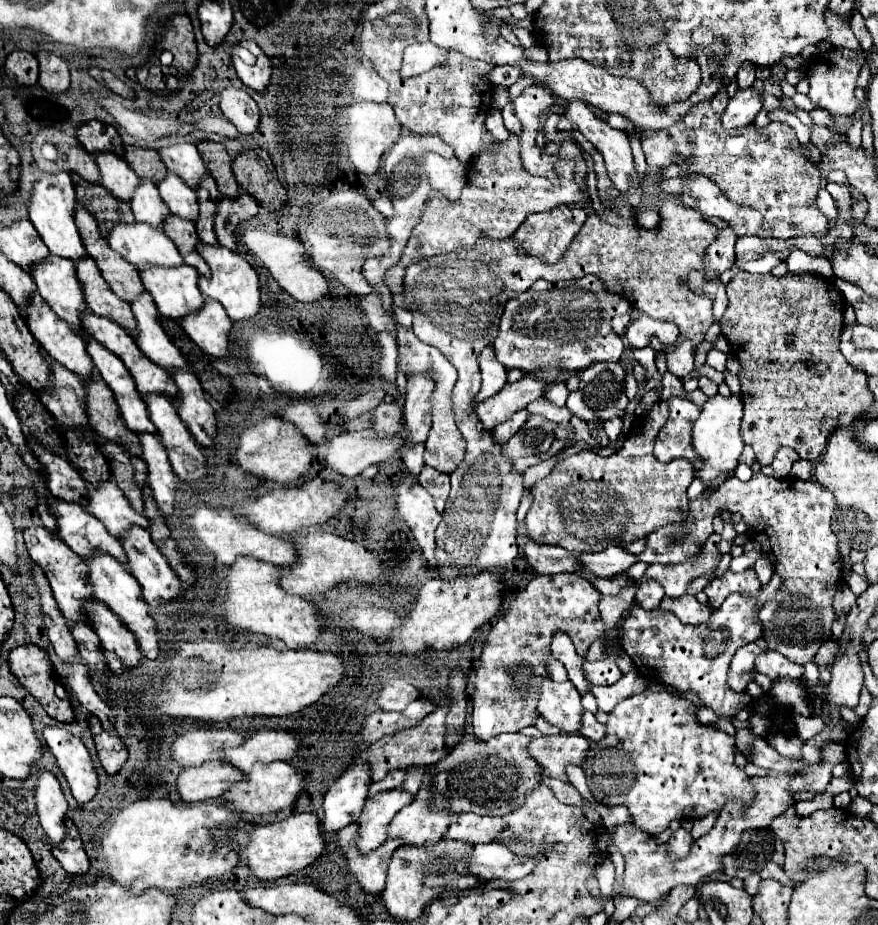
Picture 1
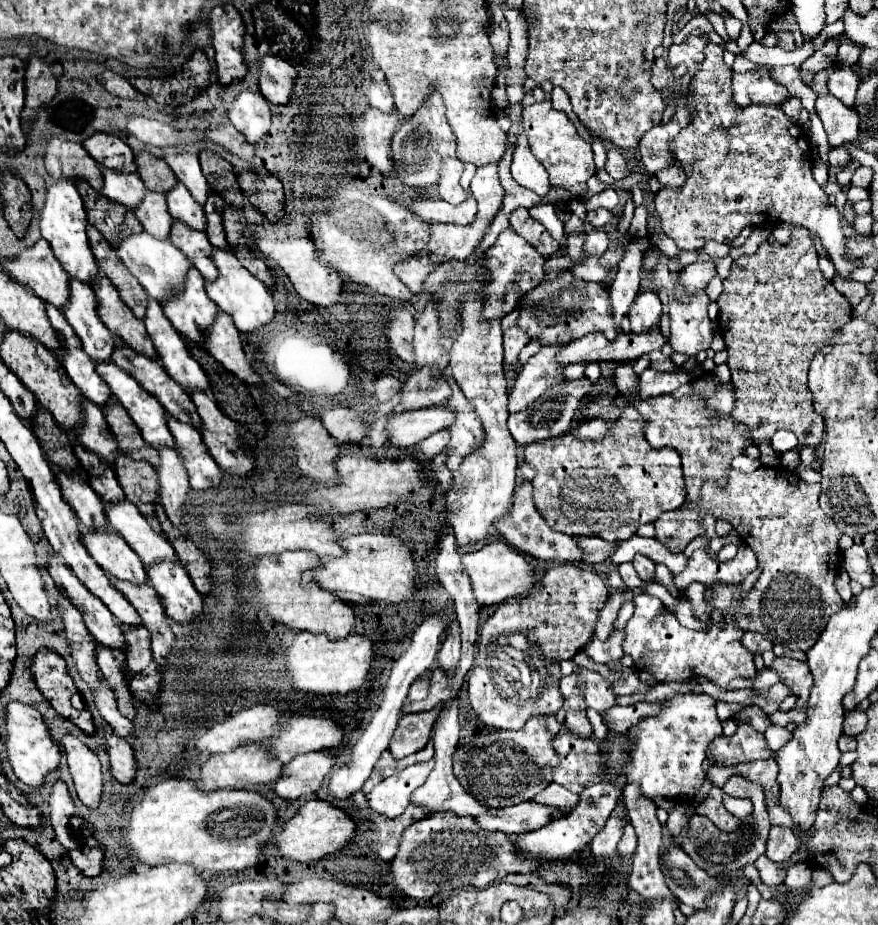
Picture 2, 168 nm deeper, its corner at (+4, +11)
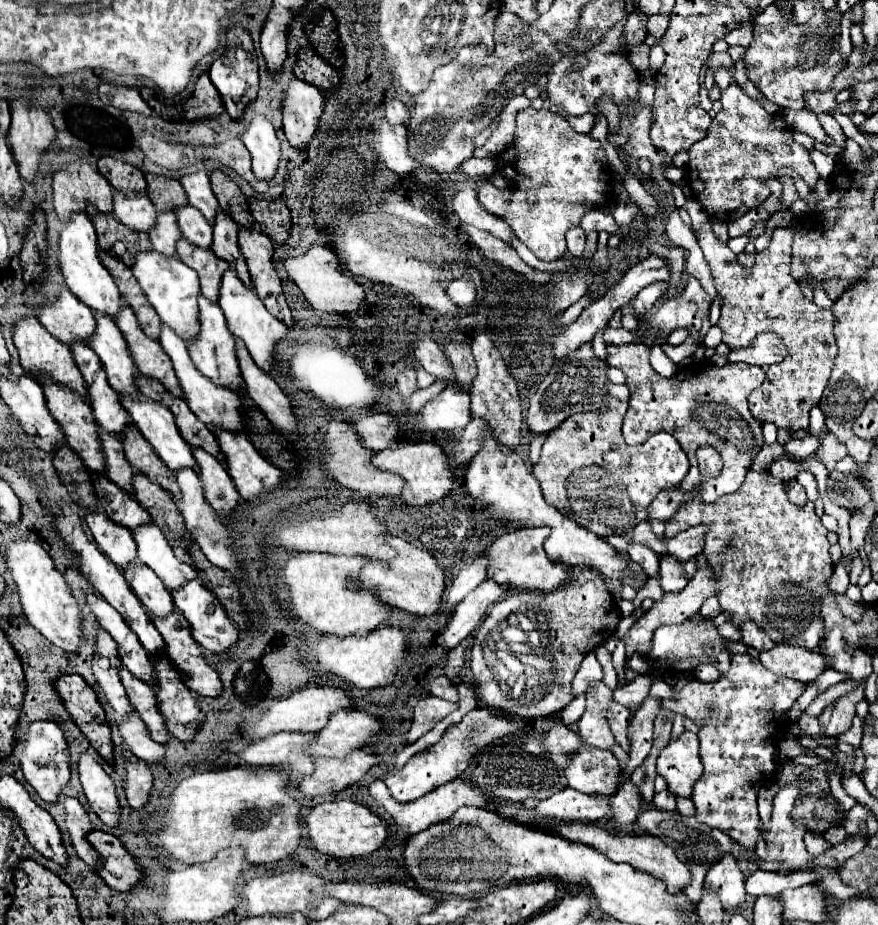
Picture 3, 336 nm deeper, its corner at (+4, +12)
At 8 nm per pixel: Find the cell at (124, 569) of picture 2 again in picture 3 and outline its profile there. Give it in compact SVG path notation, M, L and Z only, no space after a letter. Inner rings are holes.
M132 563L132 567L124 569L122 573L130 589L142 601L142 605L148 605L148 609L152 609L154 613L160 613L160 617L166 617L172 611L174 607L172 595L152 569L148 569L142 563Z

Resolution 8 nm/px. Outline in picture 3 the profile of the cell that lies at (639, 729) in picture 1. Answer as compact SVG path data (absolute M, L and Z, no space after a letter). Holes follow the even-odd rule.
M684 731L678 739L670 739L658 755L658 775L668 783L668 789L678 797L690 797L696 781L702 777L698 755L698 735Z

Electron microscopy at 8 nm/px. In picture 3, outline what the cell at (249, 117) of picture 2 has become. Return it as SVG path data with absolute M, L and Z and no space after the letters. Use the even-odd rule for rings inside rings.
M256 115L248 129L240 133L242 143L252 155L252 171L260 179L272 179L280 161L280 141L272 123L264 115Z

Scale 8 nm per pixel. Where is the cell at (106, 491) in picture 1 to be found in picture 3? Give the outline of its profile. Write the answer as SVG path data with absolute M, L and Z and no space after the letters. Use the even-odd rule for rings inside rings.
M140 525L132 531L132 537L138 547L138 561L148 565L168 589L178 589L184 581L198 577L194 565L182 563L174 557L172 547L158 529L158 525Z

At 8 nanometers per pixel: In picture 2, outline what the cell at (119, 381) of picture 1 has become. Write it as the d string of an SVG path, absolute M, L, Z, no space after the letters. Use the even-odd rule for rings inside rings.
M98 364L96 372L100 374L100 378L108 384L108 388L112 390L114 398L126 408L126 412L130 414L130 418L136 422L136 426L142 432L142 438L152 446L168 446L168 448L176 448L174 446L174 436L168 430L168 416L164 406L160 406L160 402L156 402L156 398L152 398L152 394L148 394L144 388L138 386L136 380L132 380L130 374L126 374L124 370L120 370L116 364Z

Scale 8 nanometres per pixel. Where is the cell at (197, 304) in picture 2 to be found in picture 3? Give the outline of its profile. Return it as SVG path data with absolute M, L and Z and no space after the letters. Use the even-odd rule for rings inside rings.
M198 295L198 307L200 307L200 315L198 315L200 331L194 339L188 341L188 353L190 353L196 369L200 373L204 373L206 377L210 377L212 381L216 381L216 385L222 385L228 389L244 389L244 381L240 377L238 361L234 355L234 337L228 331L220 305L208 301L204 295Z

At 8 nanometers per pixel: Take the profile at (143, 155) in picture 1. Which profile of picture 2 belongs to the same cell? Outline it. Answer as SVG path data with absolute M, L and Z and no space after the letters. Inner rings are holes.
M138 152L136 164L138 164L138 176L142 178L144 186L152 192L166 194L178 182L176 176L172 174L170 166L164 160L158 160L148 152Z

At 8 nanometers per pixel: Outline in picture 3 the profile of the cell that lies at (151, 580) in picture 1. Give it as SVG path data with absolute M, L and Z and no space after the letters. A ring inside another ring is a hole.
M192 579L192 581L184 583L178 589L172 589L170 593L172 593L172 599L174 599L174 607L188 619L192 637L204 649L208 649L212 653L222 653L222 651L228 651L236 643L238 629L232 625L232 621L228 619L228 615L224 611L224 607L216 601L216 597L204 589L200 579Z

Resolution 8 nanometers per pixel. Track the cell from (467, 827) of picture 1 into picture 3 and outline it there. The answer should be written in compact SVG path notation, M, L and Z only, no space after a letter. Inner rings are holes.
M572 789L558 791L550 799L544 799L536 807L540 819L554 819L558 823L592 823L602 821L610 813L610 805L596 805L592 795L584 795Z

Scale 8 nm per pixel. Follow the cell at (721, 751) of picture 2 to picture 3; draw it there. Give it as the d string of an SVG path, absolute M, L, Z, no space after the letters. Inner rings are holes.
M732 653L730 659L730 671L722 673L716 683L692 679L674 699L664 699L662 707L672 713L682 713L702 725L698 737L704 773L692 793L696 819L728 833L734 841L752 849L756 847L760 825L756 795L778 769L774 761L778 741L786 733L786 723L790 723L786 711L802 695L806 685L772 673L760 659L750 655ZM708 707L716 707L718 711L710 713Z

